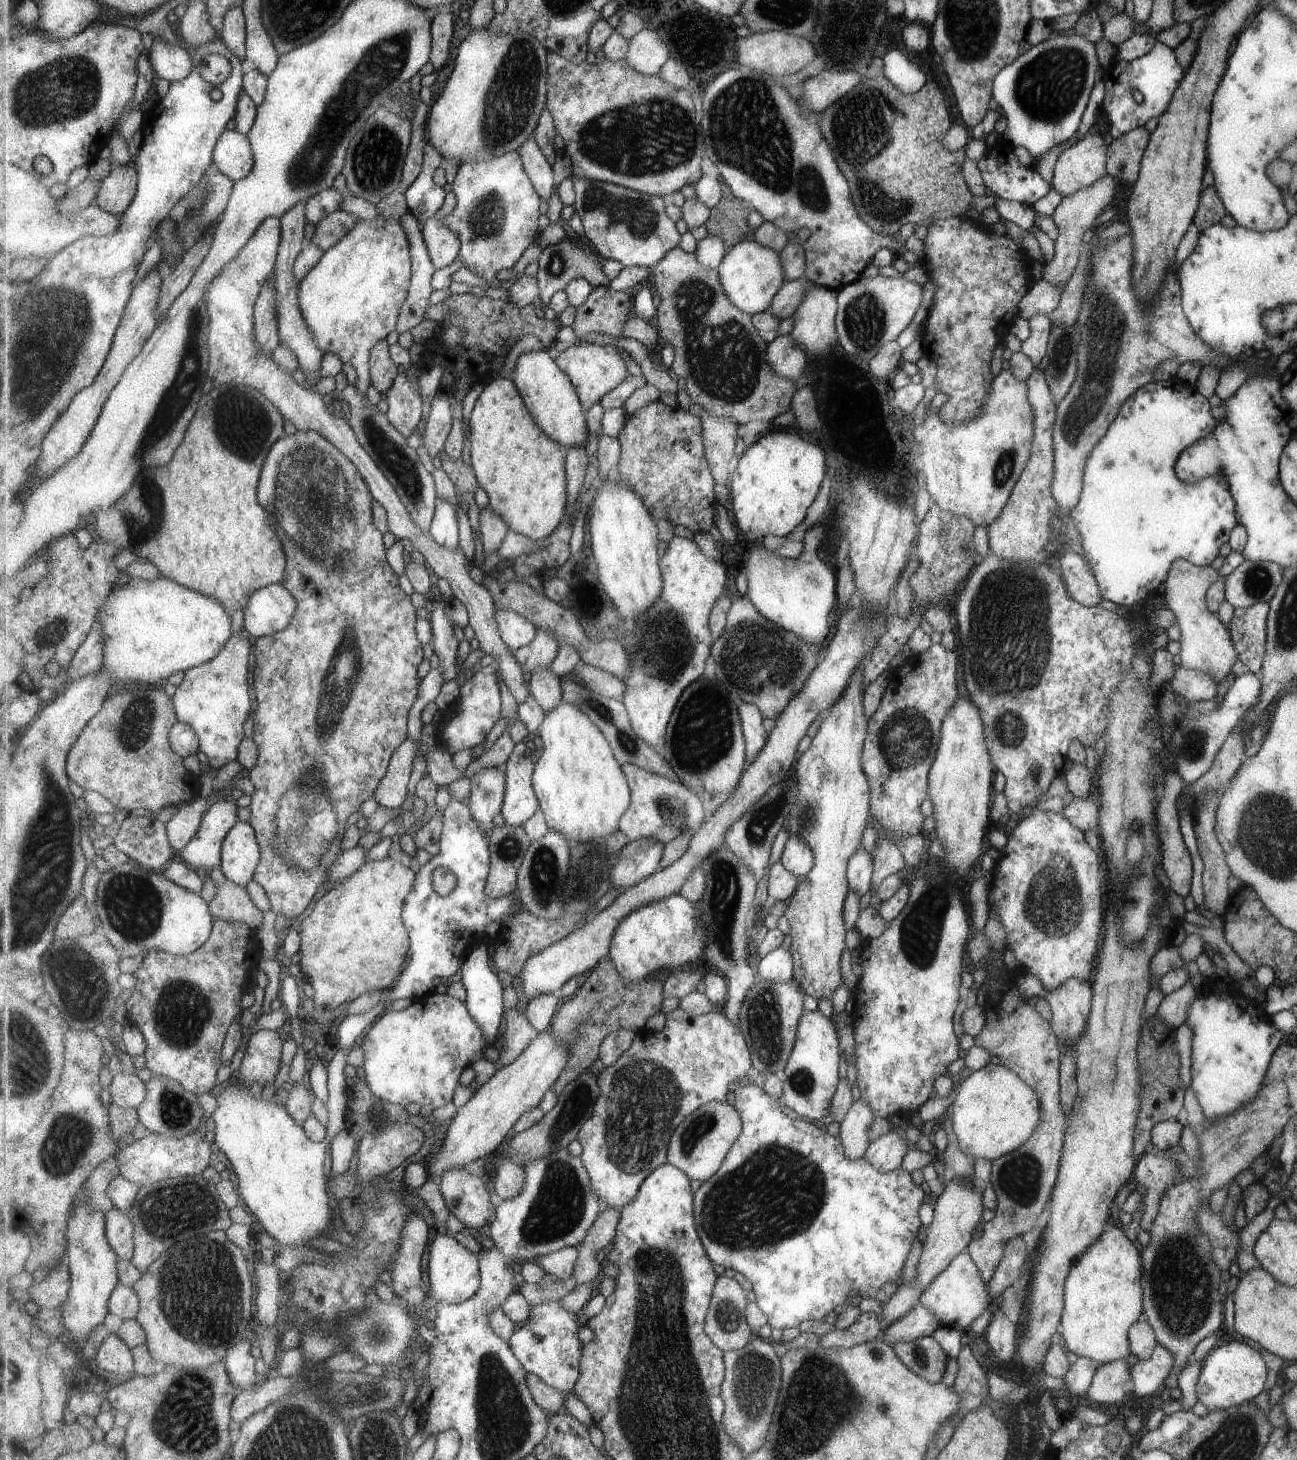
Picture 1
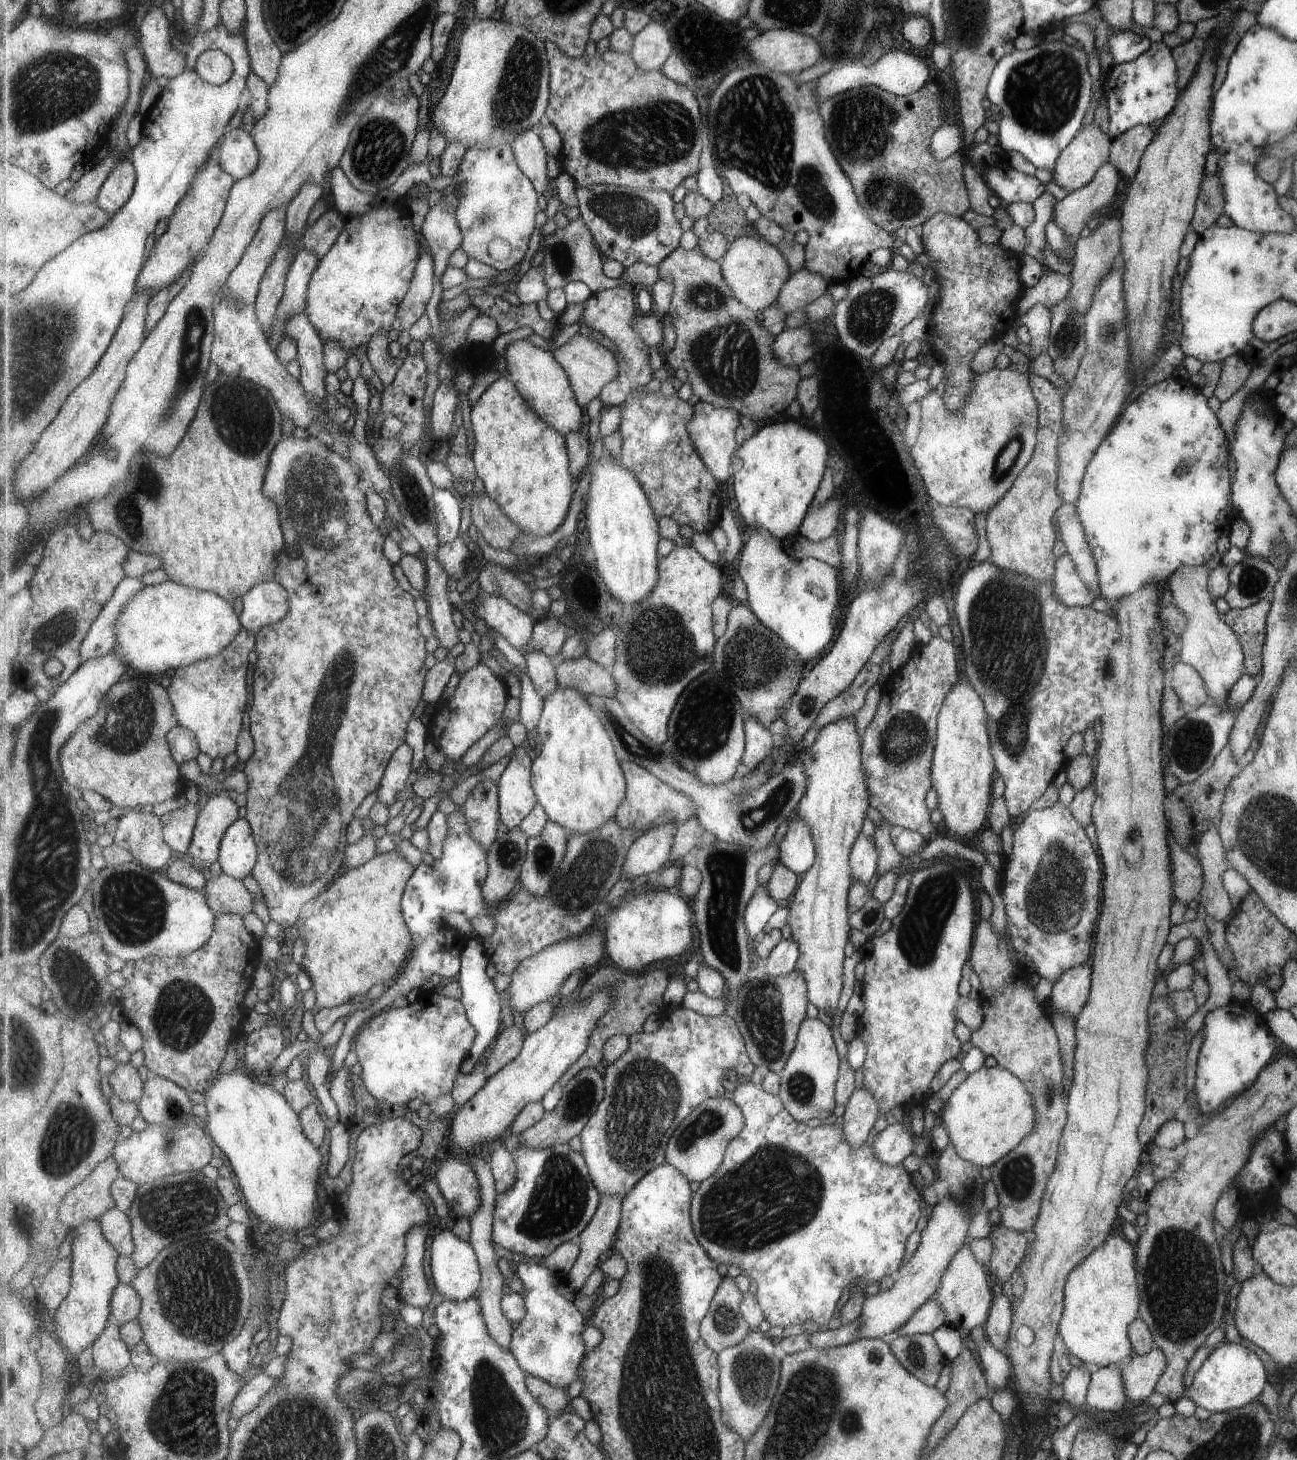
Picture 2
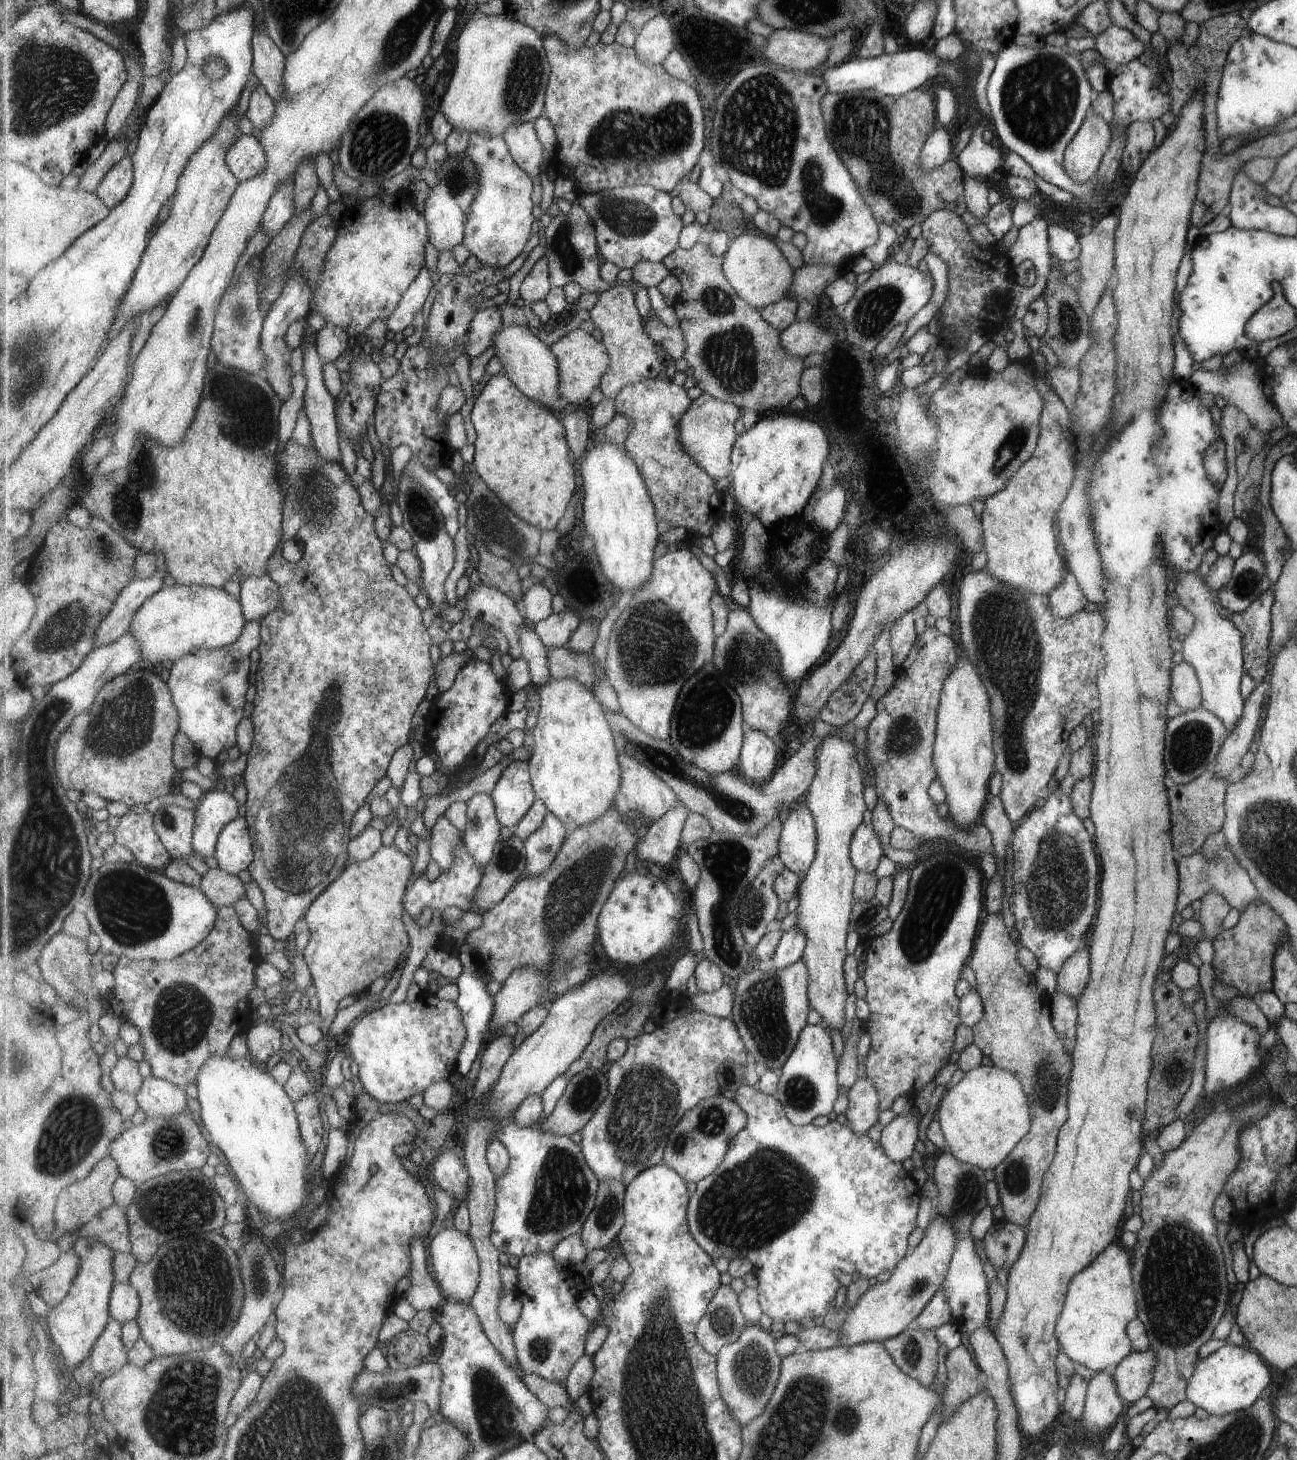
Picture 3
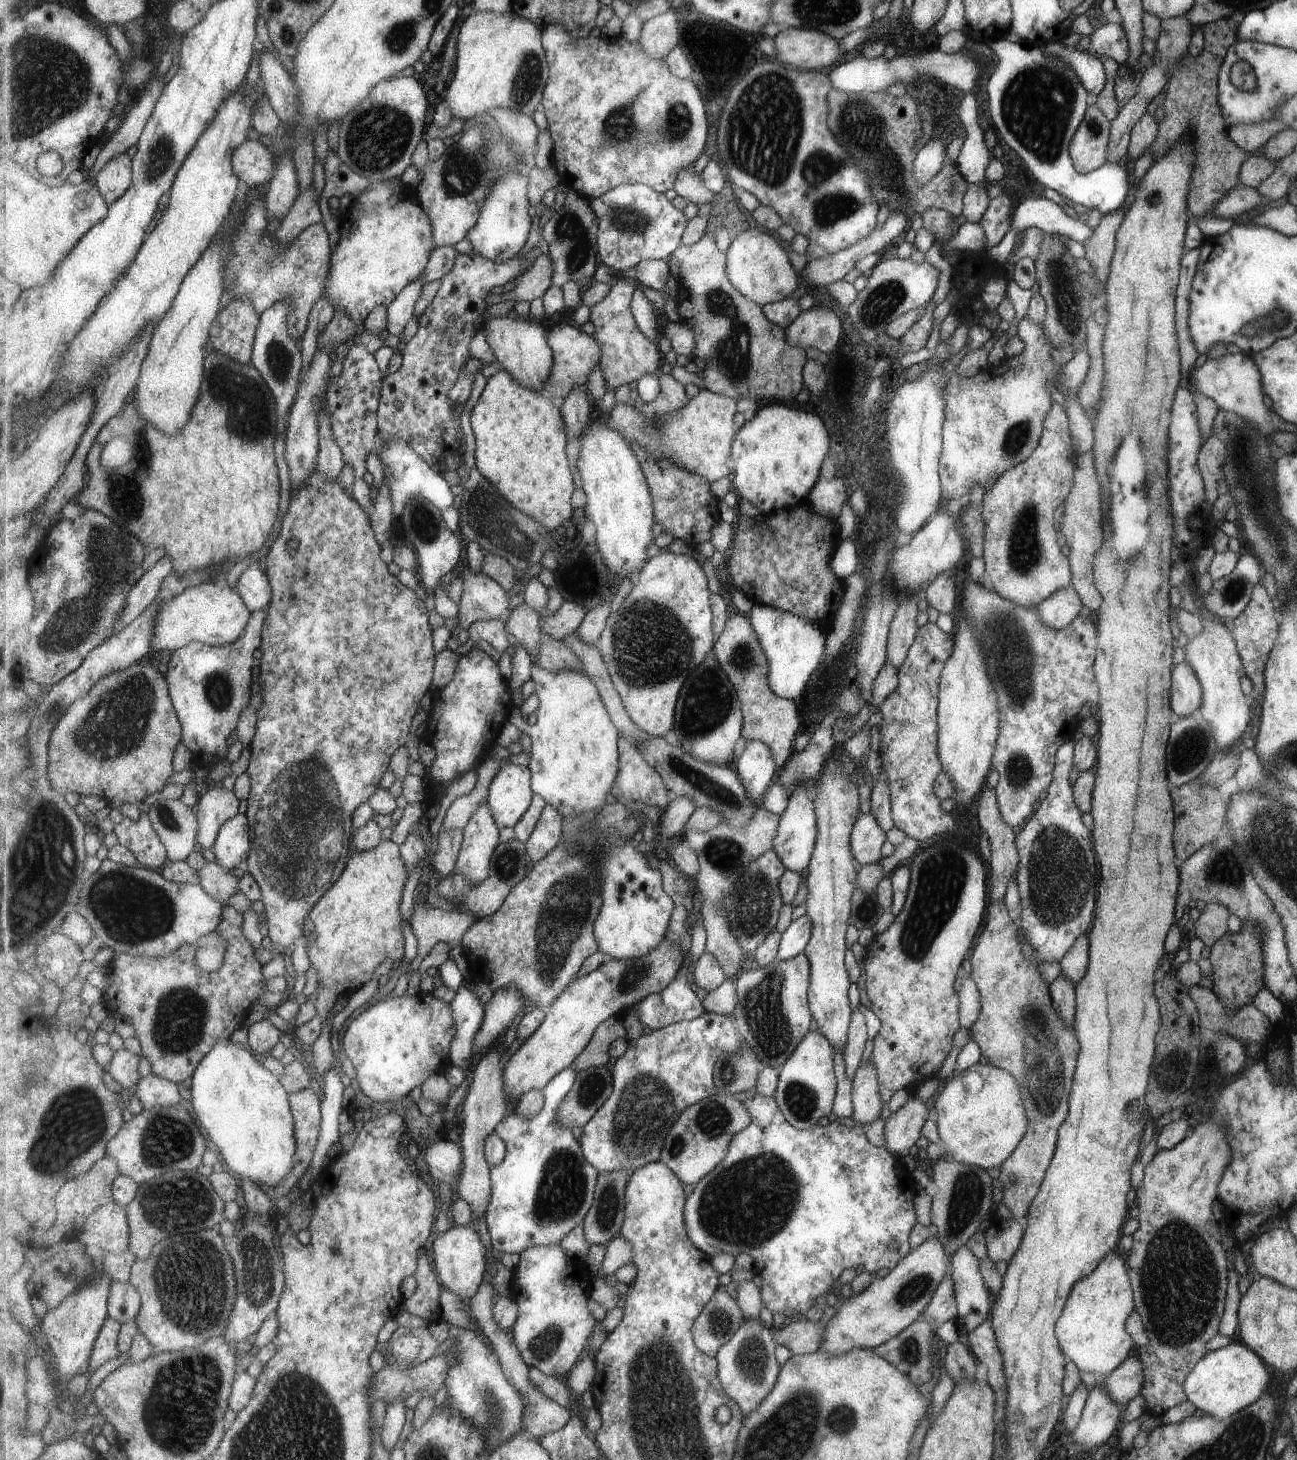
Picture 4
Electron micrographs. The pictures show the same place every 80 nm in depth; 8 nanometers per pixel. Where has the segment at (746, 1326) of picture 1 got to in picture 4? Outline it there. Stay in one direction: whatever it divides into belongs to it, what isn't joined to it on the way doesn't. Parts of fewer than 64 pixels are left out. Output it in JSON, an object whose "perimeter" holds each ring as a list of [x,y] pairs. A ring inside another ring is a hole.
{"perimeter":[[[720,1285],[692,1326],[696,1345],[705,1354],[716,1358],[720,1348],[736,1335],[745,1320],[747,1317],[738,1300],[729,1294],[727,1285]]]}

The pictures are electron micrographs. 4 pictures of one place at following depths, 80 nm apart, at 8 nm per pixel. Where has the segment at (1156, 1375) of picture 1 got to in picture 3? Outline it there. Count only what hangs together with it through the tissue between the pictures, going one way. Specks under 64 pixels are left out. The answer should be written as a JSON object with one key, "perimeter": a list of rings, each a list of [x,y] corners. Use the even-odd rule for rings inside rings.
{"perimeter":[[[1151,1349],[1141,1352],[1133,1351],[1113,1369],[1114,1383],[1121,1398],[1127,1405],[1141,1398],[1152,1382],[1152,1373],[1156,1358]]]}

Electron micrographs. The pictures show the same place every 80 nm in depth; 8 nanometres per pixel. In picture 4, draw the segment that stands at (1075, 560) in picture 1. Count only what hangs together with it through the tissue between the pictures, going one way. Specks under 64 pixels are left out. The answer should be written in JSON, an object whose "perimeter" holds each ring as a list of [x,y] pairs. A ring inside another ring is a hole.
{"perimeter":[[[1071,582],[1063,589],[1056,590],[1051,596],[1044,598],[1036,609],[1041,622],[1052,629],[1063,629],[1081,610],[1079,595],[1075,592]]]}

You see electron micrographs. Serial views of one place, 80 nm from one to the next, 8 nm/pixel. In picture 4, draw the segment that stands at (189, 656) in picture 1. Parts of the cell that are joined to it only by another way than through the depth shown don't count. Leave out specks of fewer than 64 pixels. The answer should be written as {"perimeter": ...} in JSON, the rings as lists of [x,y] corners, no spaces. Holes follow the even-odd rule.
{"perimeter":[[[222,581],[205,582],[181,591],[177,596],[167,599],[160,608],[154,620],[154,635],[151,648],[157,652],[169,650],[173,654],[176,650],[186,647],[190,642],[202,642],[211,646],[228,645],[235,642],[251,620],[252,612],[239,592]]]}

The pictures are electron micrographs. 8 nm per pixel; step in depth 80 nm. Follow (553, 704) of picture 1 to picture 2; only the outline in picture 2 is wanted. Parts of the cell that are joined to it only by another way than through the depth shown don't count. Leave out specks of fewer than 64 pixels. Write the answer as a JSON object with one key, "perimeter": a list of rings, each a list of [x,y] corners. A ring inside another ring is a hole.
{"perimeter":[[[536,650],[525,651],[522,654],[525,656],[527,671],[535,691],[545,702],[549,695],[555,694],[560,689],[560,682],[556,673],[556,661]]]}

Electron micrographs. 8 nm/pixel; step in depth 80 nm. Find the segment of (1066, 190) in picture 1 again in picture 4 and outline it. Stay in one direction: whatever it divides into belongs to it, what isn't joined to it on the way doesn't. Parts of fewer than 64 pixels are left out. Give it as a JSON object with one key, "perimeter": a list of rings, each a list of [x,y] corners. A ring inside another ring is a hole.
{"perimeter":[[[1090,104],[1084,112],[1080,126],[1068,146],[1072,167],[1080,174],[1099,168],[1106,162],[1111,121]]]}

